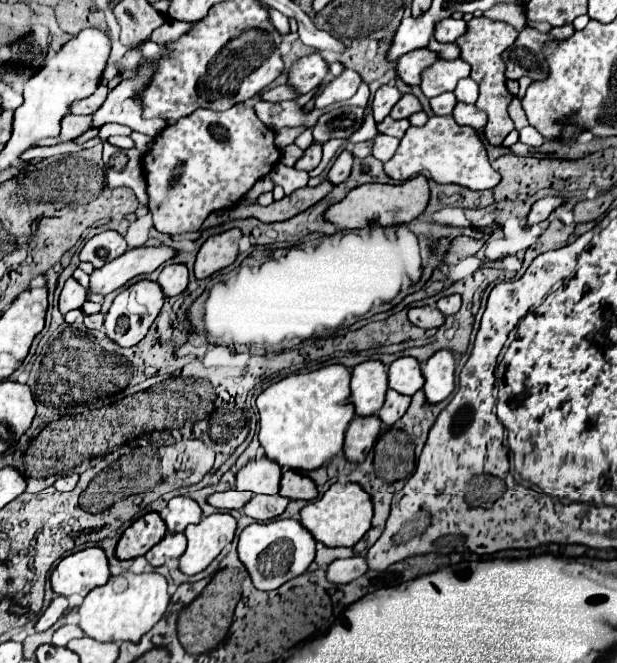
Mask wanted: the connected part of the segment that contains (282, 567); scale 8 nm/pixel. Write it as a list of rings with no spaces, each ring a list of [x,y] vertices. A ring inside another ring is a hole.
[[[271,520],[265,524],[251,524],[239,534],[237,556],[243,562],[253,586],[257,590],[269,592],[277,590],[285,582],[301,576],[315,558],[315,540],[297,520]]]

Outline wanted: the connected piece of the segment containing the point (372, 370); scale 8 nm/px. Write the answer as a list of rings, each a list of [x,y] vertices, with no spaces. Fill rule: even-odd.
[[[369,360],[353,368],[351,372],[351,396],[355,416],[373,416],[379,412],[387,392],[387,366]]]

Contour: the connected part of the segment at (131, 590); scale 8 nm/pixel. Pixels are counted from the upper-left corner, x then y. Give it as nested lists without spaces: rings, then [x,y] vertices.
[[[125,572],[85,596],[79,608],[79,628],[85,632],[85,636],[97,642],[139,642],[141,636],[147,634],[161,620],[167,604],[167,580],[161,574]]]

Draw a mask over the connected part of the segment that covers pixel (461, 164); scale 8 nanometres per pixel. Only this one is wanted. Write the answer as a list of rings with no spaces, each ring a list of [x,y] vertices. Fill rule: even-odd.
[[[433,116],[421,128],[411,126],[401,138],[395,156],[383,164],[383,170],[395,182],[425,176],[427,180],[435,180],[437,184],[459,184],[475,192],[495,188],[501,180],[501,176],[491,168],[485,146],[477,132],[469,126],[459,126],[451,116]]]

